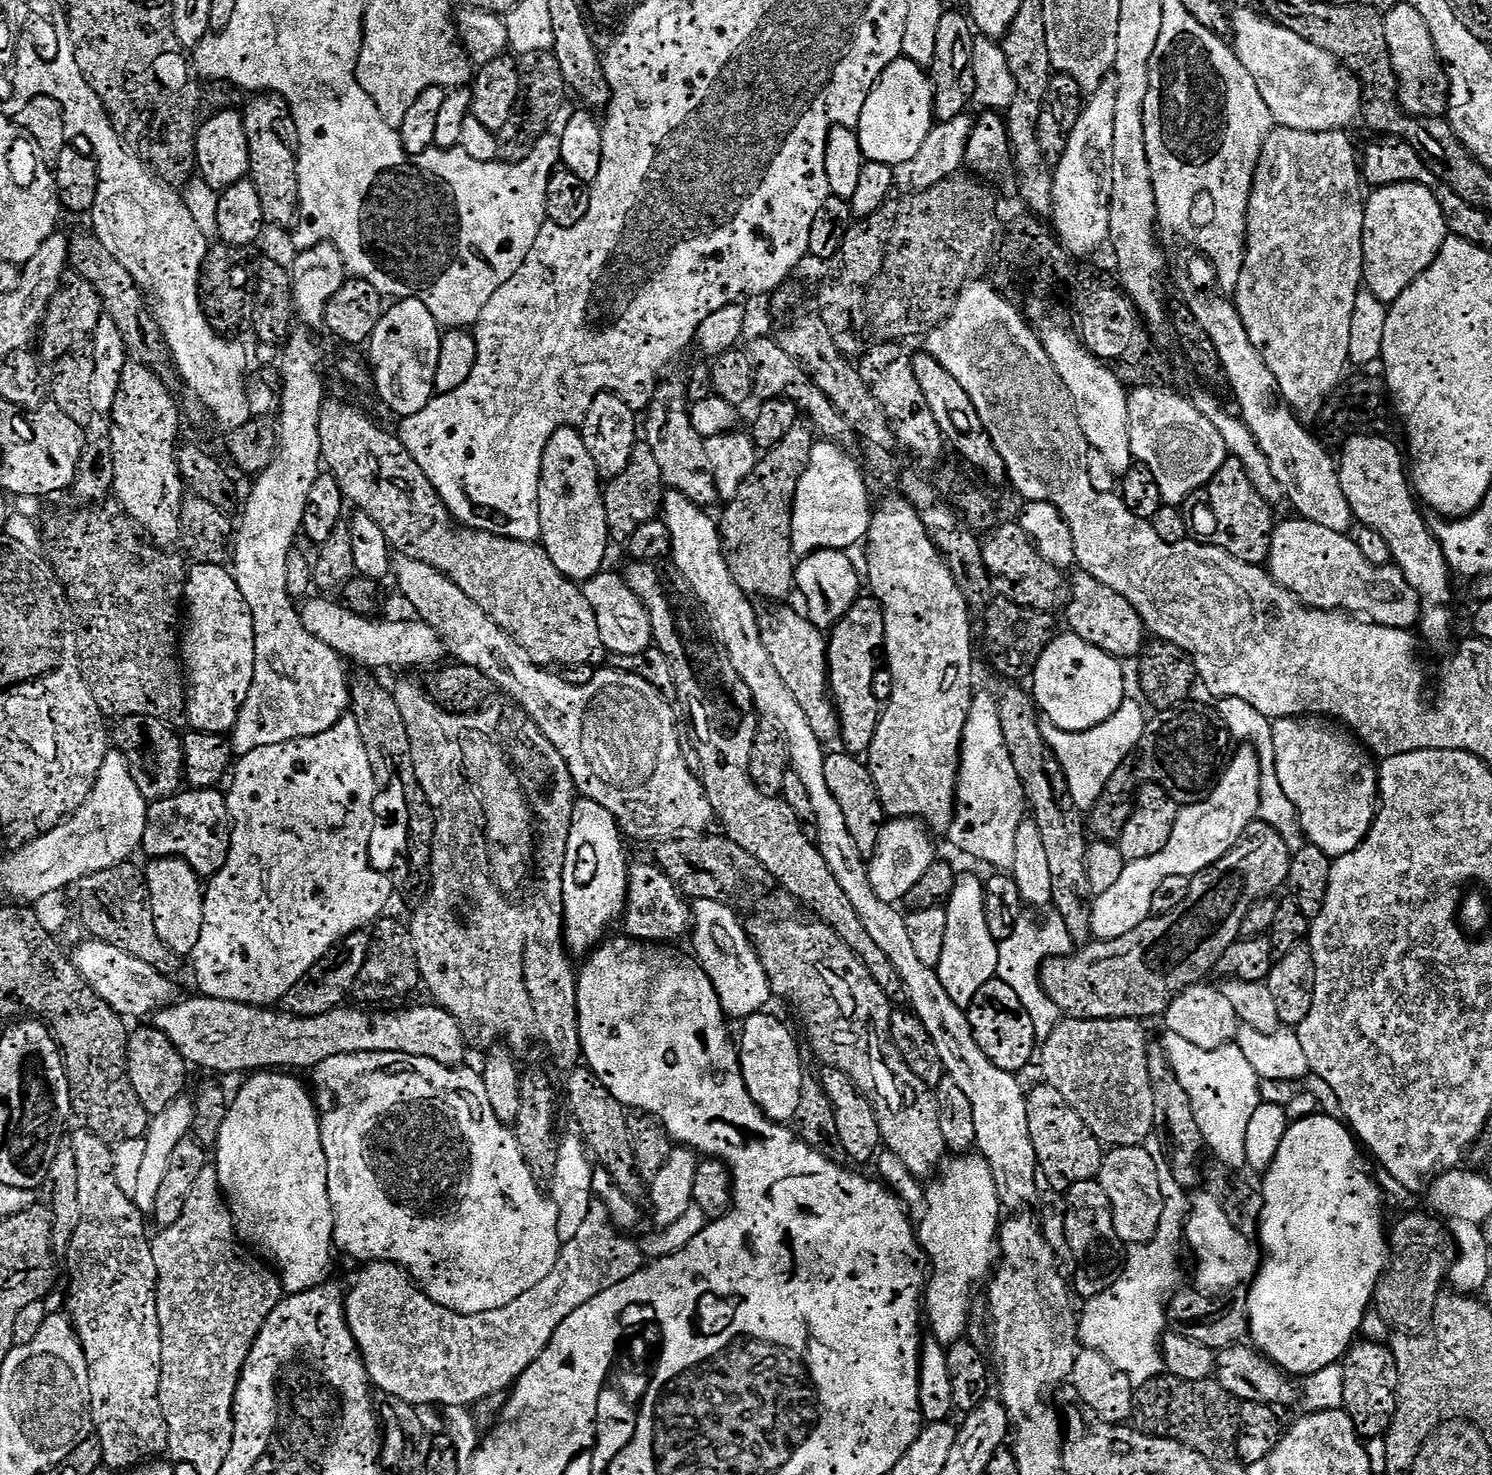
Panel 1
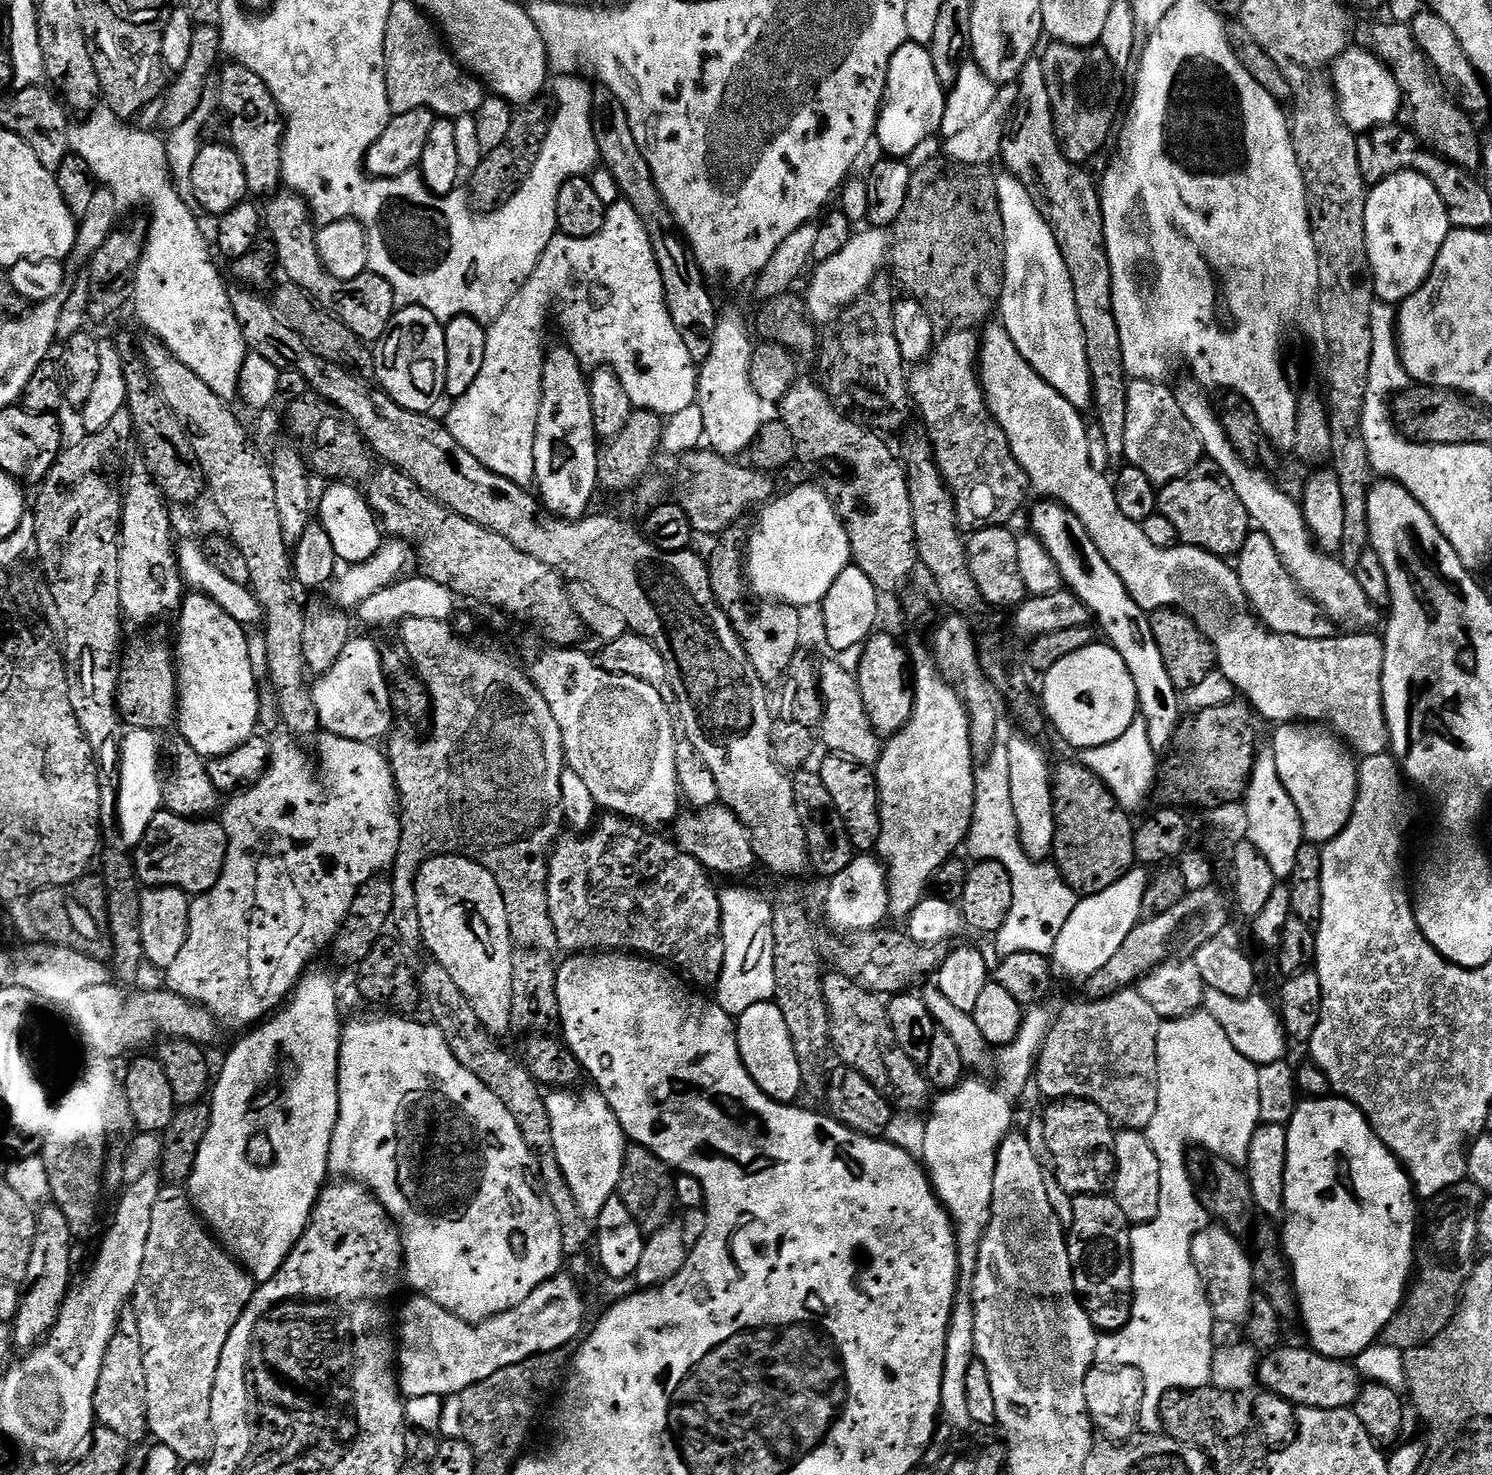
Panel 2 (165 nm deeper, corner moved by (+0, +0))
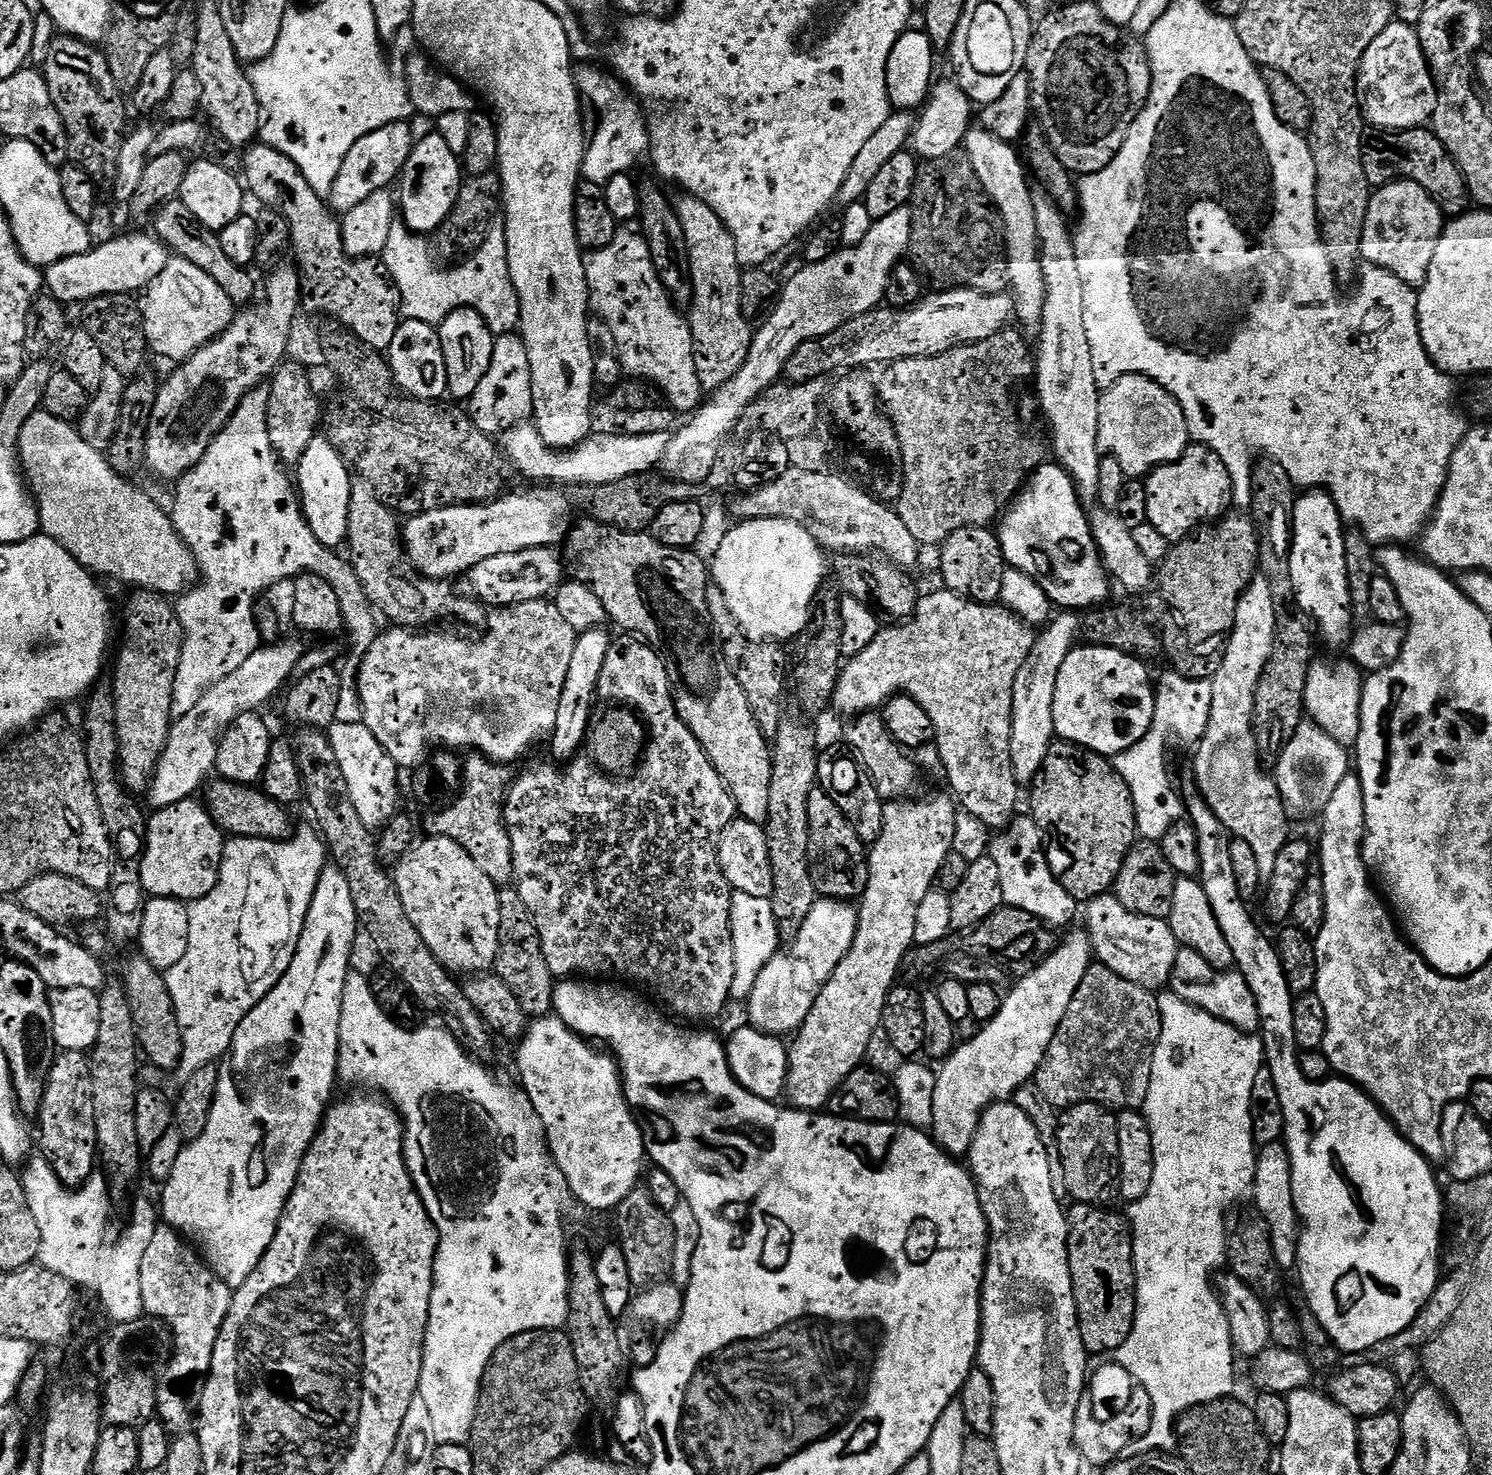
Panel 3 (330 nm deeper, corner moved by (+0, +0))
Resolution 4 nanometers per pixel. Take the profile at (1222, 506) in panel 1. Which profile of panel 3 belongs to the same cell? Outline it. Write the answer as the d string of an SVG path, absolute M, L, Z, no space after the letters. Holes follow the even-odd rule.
M1189 443L1177 460L1149 472L1143 486L1148 523L1168 540L1169 545L1185 540L1197 528L1221 519L1233 507L1230 470L1226 470L1226 462L1204 444Z

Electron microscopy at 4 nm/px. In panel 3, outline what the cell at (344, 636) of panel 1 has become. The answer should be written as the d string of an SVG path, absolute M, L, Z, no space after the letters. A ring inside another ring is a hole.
M35 412L22 426L18 464L34 497L43 535L54 538L83 568L97 577L109 576L112 580L133 584L133 589L158 592L165 598L179 597L198 576L192 551L173 527L171 515L165 509L163 512L142 489L128 481L131 479L115 472L111 463L100 456L103 455L91 448L69 421L54 418L49 412Z

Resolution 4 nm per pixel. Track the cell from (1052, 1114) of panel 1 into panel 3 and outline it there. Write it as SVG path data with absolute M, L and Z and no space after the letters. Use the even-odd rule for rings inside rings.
M1073 1104L1071 1108L1063 1109L1058 1120L1056 1137L1058 1150L1062 1158L1062 1170L1066 1170L1066 1186L1069 1197L1081 1204L1107 1205L1111 1196L1118 1192L1120 1179L1120 1151L1118 1150L1118 1134L1116 1133L1117 1117L1107 1108L1098 1104Z

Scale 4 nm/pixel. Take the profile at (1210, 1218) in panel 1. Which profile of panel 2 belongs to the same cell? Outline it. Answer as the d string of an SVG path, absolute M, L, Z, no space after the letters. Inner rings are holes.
M1212 1226L1216 1228L1201 1227L1192 1240L1192 1261L1200 1275L1200 1281L1204 1284L1204 1290L1208 1293L1208 1305L1212 1307L1212 1315L1217 1321L1224 1324L1243 1325L1247 1321L1251 1310L1251 1298L1254 1291L1252 1279L1253 1257L1249 1249L1244 1249L1239 1244L1237 1237L1223 1226Z

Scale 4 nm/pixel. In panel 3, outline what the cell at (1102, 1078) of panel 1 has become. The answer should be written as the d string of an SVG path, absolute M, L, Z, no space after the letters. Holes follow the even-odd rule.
M1093 963L1046 1050L1034 1083L1058 1110L1073 1104L1098 1104L1109 1110L1143 1109L1161 1030L1158 1002L1151 991L1120 978L1104 964Z

